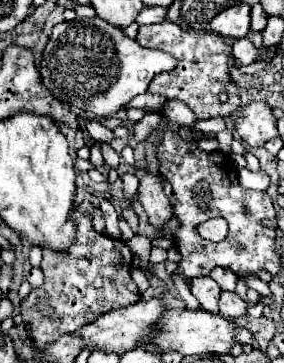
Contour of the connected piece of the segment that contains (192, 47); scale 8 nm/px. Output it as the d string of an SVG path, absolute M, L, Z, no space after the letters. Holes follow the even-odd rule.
M169 19L153 25L141 25L137 33L137 43L149 49L161 49L177 59L175 71L159 73L147 93L163 95L167 101L179 99L195 113L197 119L211 119L211 117L231 117L241 107L239 87L229 75L229 63L231 63L231 45L223 35L215 35L215 31L183 31L177 23L171 23ZM225 91L231 95L231 101L221 103L219 93Z

